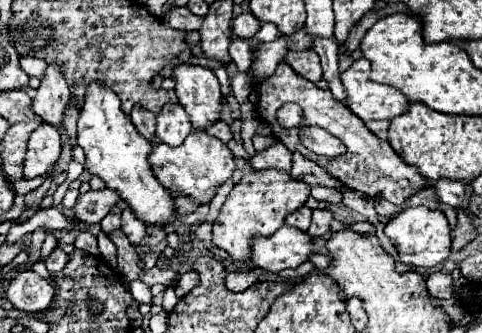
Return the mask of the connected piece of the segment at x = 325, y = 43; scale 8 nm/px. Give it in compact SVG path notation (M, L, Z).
M316 37L314 49L320 53L320 63L324 69L324 79L330 85L332 95L338 101L344 101L344 89L340 83L340 73L338 73L338 43L334 37Z

